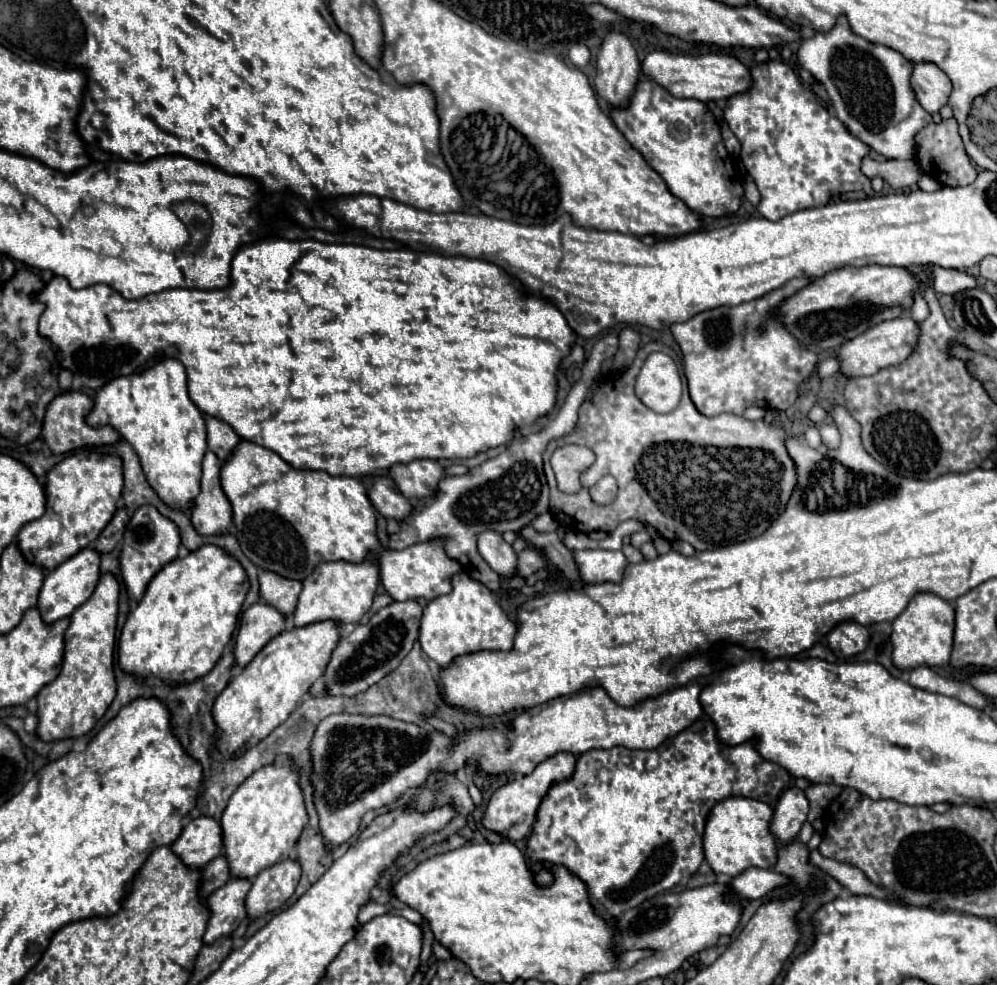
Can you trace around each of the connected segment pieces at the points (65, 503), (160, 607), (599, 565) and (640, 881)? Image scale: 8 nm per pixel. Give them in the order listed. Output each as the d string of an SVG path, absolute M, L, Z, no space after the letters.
M86 449L68 455L46 473L46 513L38 521L26 523L16 537L22 557L40 569L52 571L80 549L90 547L112 519L122 483L122 461L118 457Z
M204 545L184 559L174 559L156 573L124 623L118 639L120 669L134 677L158 677L172 683L204 677L232 639L248 589L242 565L216 545Z
M584 549L572 551L574 563L578 567L578 579L582 583L604 583L604 581L620 581L626 557L622 551L604 551L604 549Z
M702 715L700 719L696 719L690 727L686 727L684 731L680 731L676 737L668 737L658 749L652 749L652 751L632 751L632 749L626 749L626 747L612 747L612 749L596 749L596 751L588 751L588 753L582 753L578 759L576 759L576 769L572 773L570 779L564 779L564 781L558 781L550 787L550 791L546 793L546 797L542 799L540 807L538 807L538 813L536 813L536 821L534 821L534 827L532 827L532 833L528 837L528 843L526 843L526 857L528 857L528 863L532 867L532 873L534 873L534 881L536 885L552 885L554 881L554 875L550 869L546 869L546 863L550 865L562 865L566 867L570 873L574 873L578 879L584 881L586 889L588 889L588 897L590 897L590 905L594 909L594 913L606 921L612 921L612 919L618 919L624 911L636 907L636 905L642 905L646 899L654 897L656 893L660 891L666 891L666 889L672 889L676 887L682 879L690 879L698 867L702 865L704 861L704 853L702 853L702 835L704 835L704 825L706 825L706 817L710 813L710 809L722 801L722 799L728 799L728 797L750 797L750 799L758 799L758 801L764 801L768 805L774 805L776 799L780 797L782 789L788 785L790 781L790 775L780 769L778 765L770 763L770 761L764 761L758 751L754 749L754 743L748 741L748 743L742 743L738 747L726 747L724 743L720 743L716 739L716 729L714 729L714 723L710 721L710 717Z

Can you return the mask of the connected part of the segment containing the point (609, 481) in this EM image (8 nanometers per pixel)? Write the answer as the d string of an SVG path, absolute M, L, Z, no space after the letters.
M606 475L604 479L600 479L592 489L590 489L590 497L592 501L596 501L596 505L608 505L616 499L616 493L618 493L618 485L616 485L616 479Z

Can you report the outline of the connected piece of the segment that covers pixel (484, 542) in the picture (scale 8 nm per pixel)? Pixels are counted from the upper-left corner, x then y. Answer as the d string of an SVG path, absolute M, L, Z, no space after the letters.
M490 529L482 531L478 535L478 551L498 575L514 575L516 573L518 557L516 557L512 545L508 545L500 533L490 531Z

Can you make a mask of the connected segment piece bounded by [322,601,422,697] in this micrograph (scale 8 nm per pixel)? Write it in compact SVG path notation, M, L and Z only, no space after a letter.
M394 601L392 605L380 609L368 623L356 625L352 633L342 635L322 675L326 693L334 697L354 697L392 673L412 649L420 629L420 617L422 605L418 601Z

